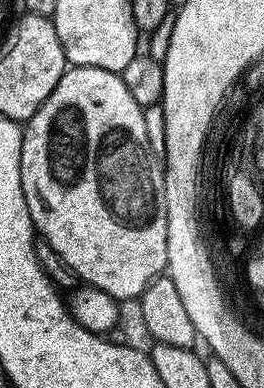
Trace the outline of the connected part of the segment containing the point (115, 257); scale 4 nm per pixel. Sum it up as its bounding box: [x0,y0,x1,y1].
[20,66,168,301]

